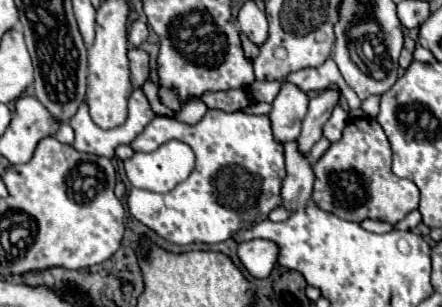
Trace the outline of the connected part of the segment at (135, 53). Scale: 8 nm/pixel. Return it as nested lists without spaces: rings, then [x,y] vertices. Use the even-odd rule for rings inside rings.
[[[130,48],[127,56],[130,59],[132,89],[140,89],[142,83],[148,79],[148,55],[141,48]]]

